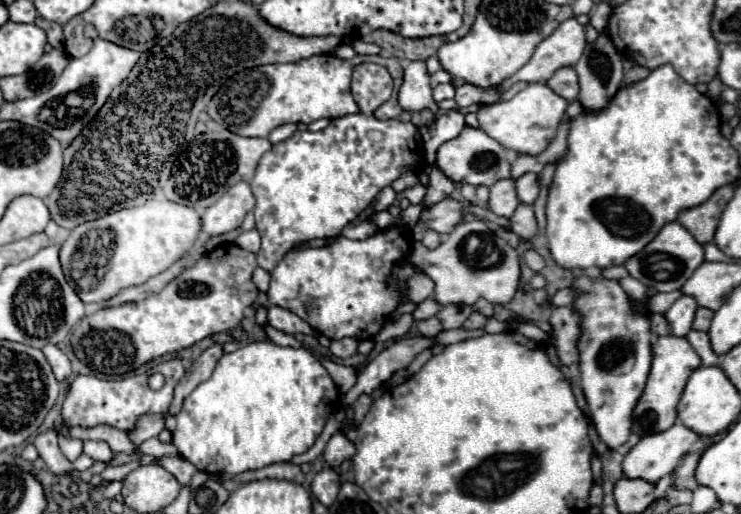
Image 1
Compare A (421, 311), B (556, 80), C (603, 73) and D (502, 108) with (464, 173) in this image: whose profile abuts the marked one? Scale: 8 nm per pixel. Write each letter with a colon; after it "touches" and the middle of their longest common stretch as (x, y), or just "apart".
A: apart
B: apart
C: apart
D: touches (495, 140)

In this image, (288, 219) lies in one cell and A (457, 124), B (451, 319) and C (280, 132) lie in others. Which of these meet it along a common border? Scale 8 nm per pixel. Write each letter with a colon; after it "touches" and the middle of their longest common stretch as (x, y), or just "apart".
A: touches (424, 153)
B: apart
C: touches (286, 138)

